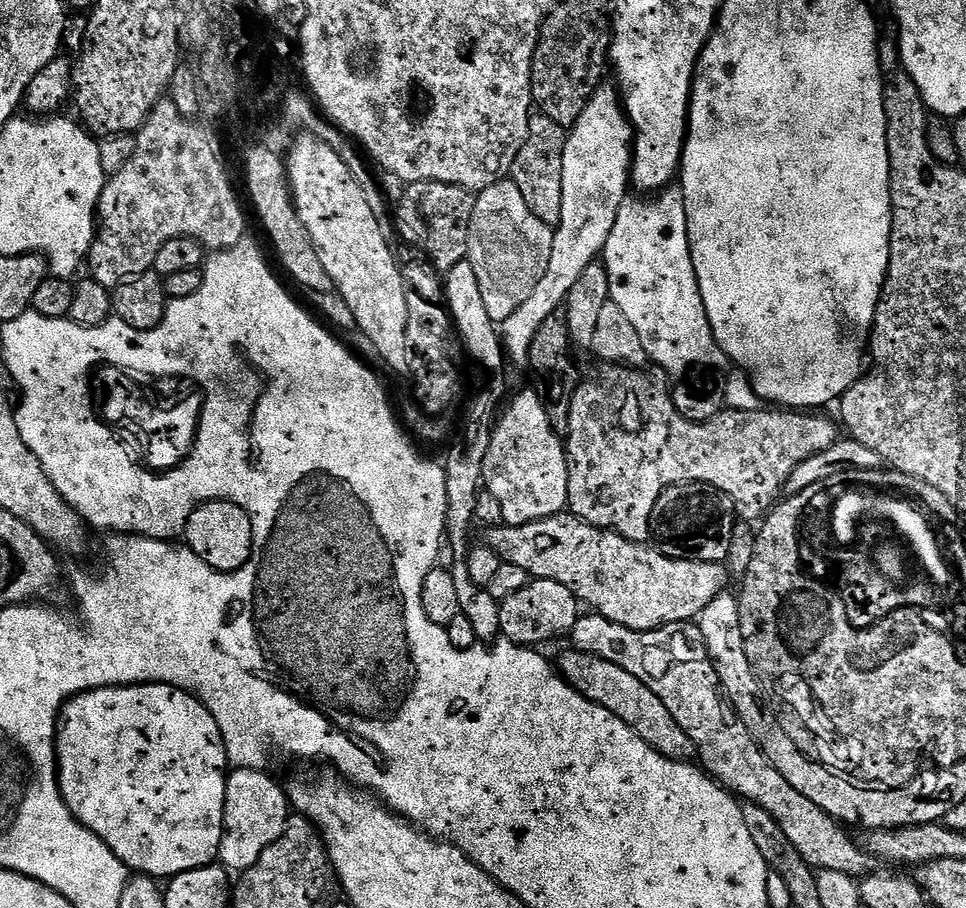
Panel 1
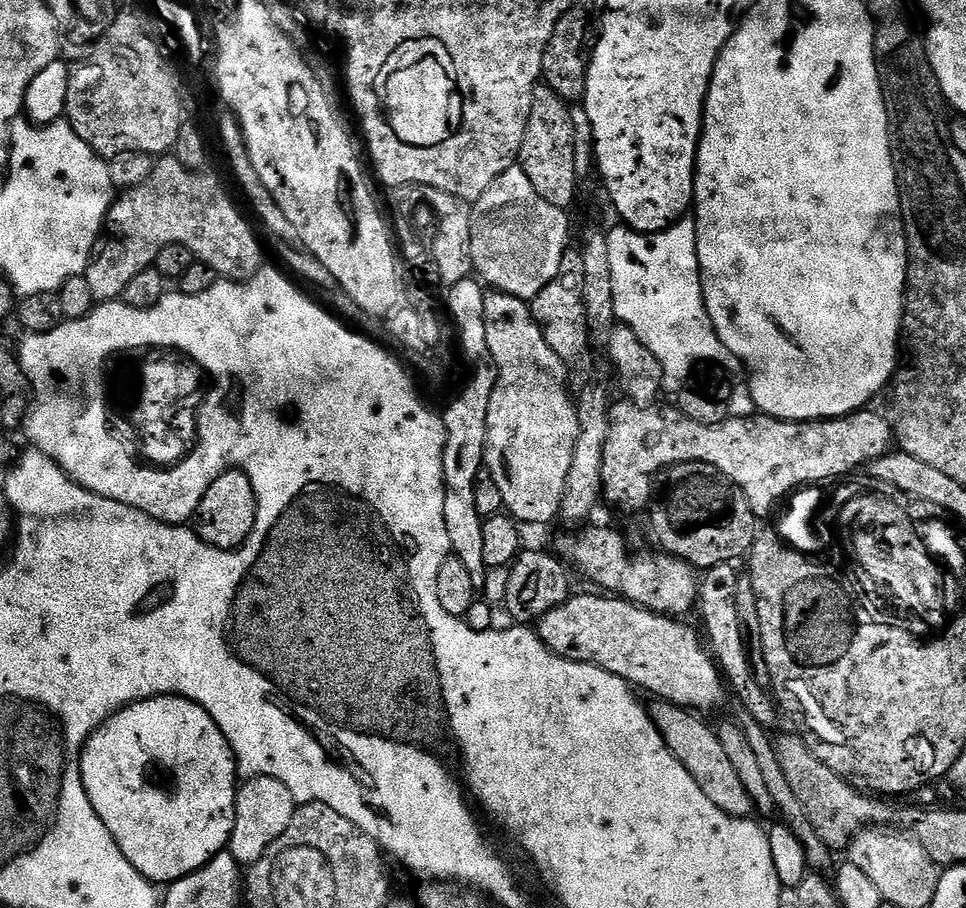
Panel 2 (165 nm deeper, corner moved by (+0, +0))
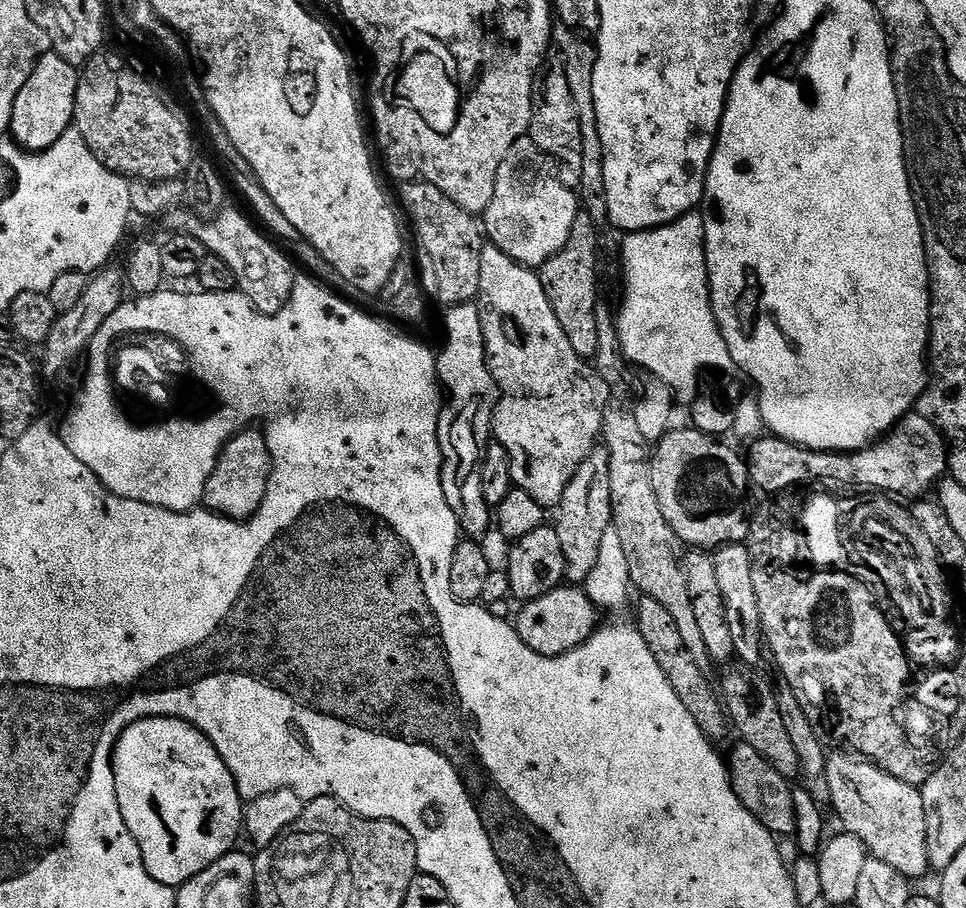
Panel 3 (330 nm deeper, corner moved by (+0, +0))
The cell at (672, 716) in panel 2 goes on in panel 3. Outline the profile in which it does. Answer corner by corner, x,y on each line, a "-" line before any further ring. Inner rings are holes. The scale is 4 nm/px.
736,742
732,753
727,754
726,765
732,790
742,802
742,806
750,810
750,814
756,816
758,822
762,822
773,836
791,837
796,831
796,818
792,797
794,788
789,777
778,774
778,770
774,770
774,766
770,766
770,762
766,762
766,758
762,758
762,754
754,750
754,746
743,742

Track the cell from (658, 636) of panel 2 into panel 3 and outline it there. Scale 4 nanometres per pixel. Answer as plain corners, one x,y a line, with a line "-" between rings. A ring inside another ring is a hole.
561,586
534,598
523,605
524,608
514,619
516,633
540,656
564,656
578,646
582,646
595,634
596,608
593,597
580,586

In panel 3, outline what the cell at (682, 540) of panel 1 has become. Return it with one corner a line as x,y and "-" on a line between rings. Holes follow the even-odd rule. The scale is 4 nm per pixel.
691,426
673,427
665,432
651,453
651,472
654,494
662,517
670,524
681,545
692,550
715,550
728,544
742,544
748,536
748,488
750,477
743,459
740,460
719,439
707,436

